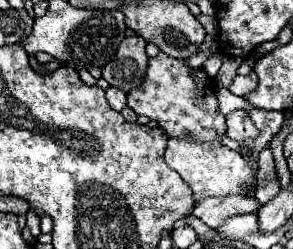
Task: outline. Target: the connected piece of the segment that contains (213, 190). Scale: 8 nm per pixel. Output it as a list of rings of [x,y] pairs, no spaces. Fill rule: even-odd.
[[[169,139],[165,149],[165,163],[175,169],[193,189],[193,201],[205,197],[225,197],[233,193],[247,193],[255,187],[255,177],[245,159],[221,143],[195,143],[187,139]]]

